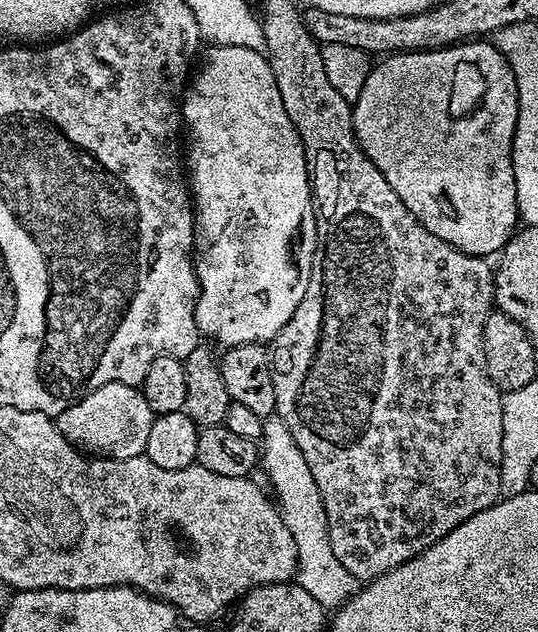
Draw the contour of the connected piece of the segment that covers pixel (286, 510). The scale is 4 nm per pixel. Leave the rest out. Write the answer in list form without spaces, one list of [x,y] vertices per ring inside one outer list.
[[[277,414],[263,419],[261,467],[267,470],[267,479],[275,490],[274,502],[289,533],[293,533],[299,562],[297,581],[324,609],[341,607],[358,591],[357,580],[347,572],[345,565],[341,565],[341,561],[337,561],[333,545],[329,545],[329,525],[325,521],[325,505],[321,501],[317,481],[313,481],[313,473],[309,473],[309,461],[305,461],[301,449],[297,449],[297,441],[293,441],[289,425],[285,425]]]

